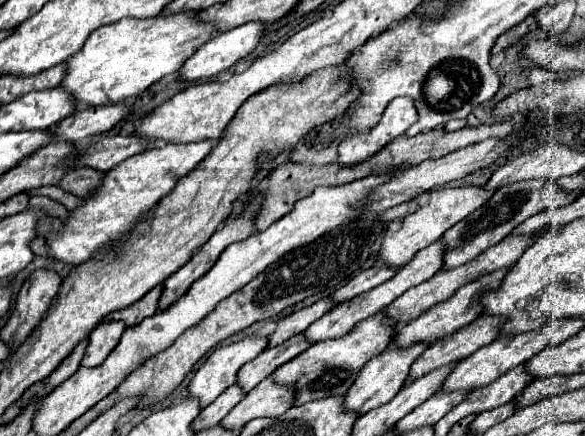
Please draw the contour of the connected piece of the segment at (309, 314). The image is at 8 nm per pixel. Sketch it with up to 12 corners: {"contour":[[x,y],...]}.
{"contour":[[319,299],[281,319],[269,335],[271,347],[281,345],[335,309],[331,299]]}

